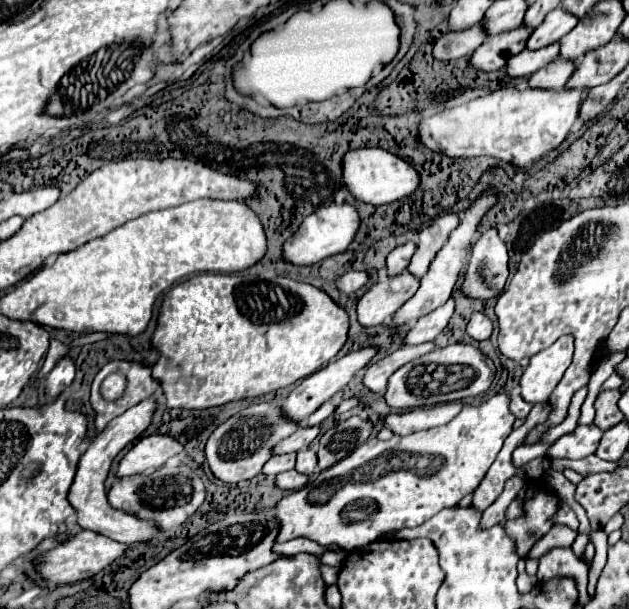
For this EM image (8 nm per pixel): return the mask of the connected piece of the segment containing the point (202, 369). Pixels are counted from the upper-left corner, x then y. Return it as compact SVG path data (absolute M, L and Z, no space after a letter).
M199 273L175 287L171 287L167 291L167 295L161 301L159 307L159 317L157 317L157 325L151 337L151 349L159 355L159 359L153 365L153 375L155 379L159 379L159 385L163 389L165 395L165 405L169 409L173 407L181 407L181 409L209 409L225 405L229 401L237 401L237 399L256 398L271 391L277 391L281 387L289 387L295 381L301 381L309 375L313 375L315 371L319 371L321 367L325 367L343 347L345 339L347 339L347 329L349 329L349 317L347 313L333 303L333 299L307 283L297 283L293 279L287 277L273 277L273 279L263 279L263 273L249 273L249 275L219 275L219 273Z

